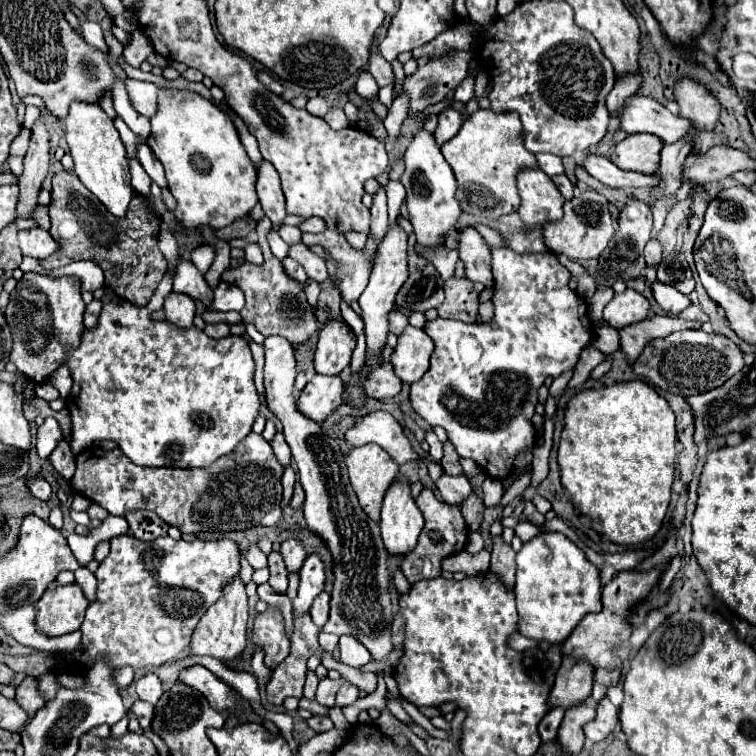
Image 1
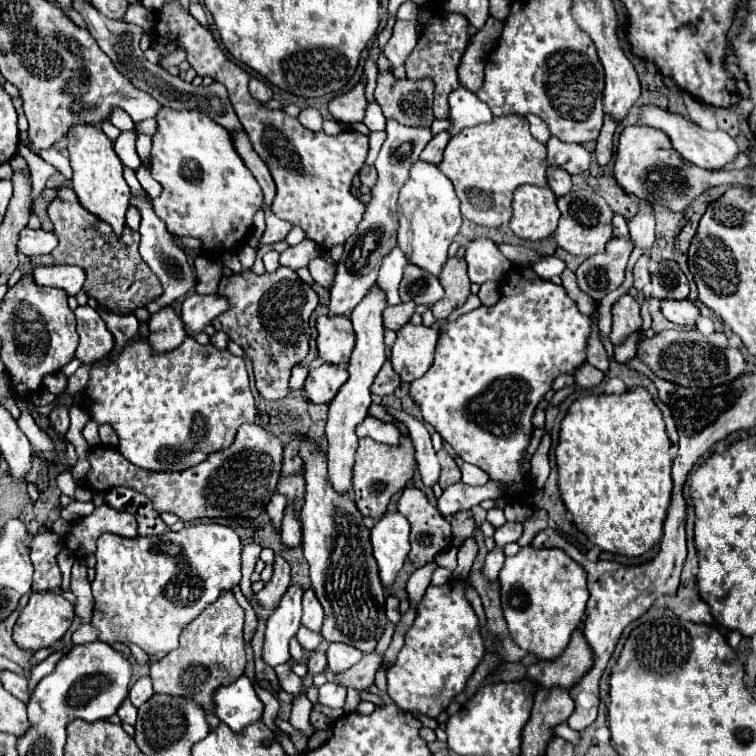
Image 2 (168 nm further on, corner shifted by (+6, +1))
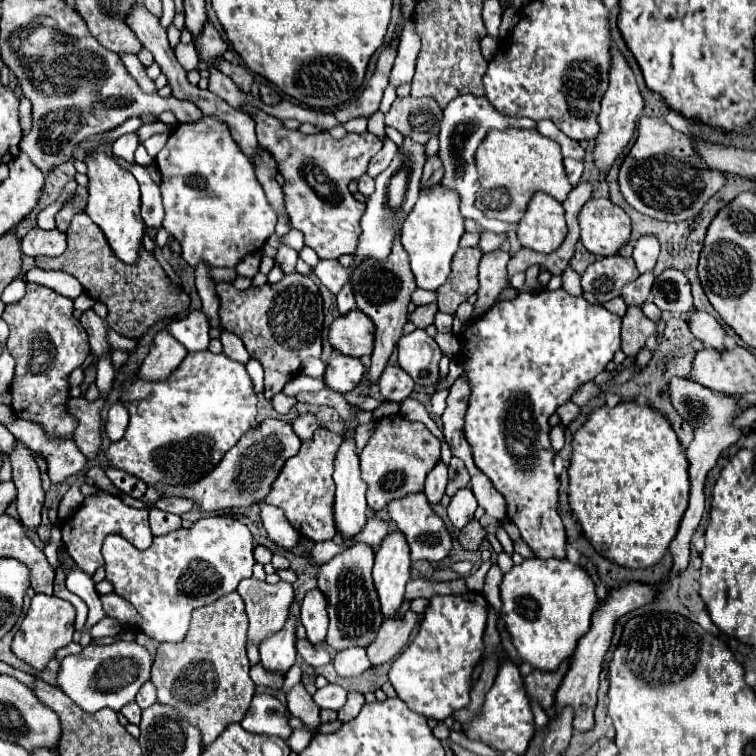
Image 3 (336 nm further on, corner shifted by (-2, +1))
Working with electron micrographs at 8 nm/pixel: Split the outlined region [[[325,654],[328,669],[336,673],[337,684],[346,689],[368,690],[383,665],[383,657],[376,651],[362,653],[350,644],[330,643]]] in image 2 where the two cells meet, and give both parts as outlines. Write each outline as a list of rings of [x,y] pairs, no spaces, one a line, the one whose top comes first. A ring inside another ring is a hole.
[[[333,642],[326,650],[327,667],[331,672],[342,673],[358,664],[363,653],[350,644]]]
[[[376,651],[363,653],[358,664],[342,673],[336,673],[338,685],[354,690],[368,690],[374,684],[375,674],[383,665],[383,657]]]

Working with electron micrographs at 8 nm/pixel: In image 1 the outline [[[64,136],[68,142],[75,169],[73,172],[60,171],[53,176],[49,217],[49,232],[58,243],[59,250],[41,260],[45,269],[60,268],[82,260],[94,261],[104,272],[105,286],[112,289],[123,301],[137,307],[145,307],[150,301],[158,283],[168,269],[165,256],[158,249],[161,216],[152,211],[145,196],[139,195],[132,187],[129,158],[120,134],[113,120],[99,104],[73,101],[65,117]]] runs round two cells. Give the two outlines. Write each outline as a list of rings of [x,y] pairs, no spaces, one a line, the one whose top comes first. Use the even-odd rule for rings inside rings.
[[[73,101],[65,117],[63,132],[73,158],[75,175],[112,215],[124,218],[135,190],[131,184],[129,158],[113,120],[99,104]]]
[[[60,171],[53,176],[51,183],[51,201],[49,204],[51,229],[49,229],[49,232],[58,243],[59,250],[41,260],[42,266],[50,270],[82,260],[94,261],[104,272],[106,288],[112,289],[116,293],[115,295],[121,297],[123,301],[128,301],[137,307],[145,307],[168,269],[165,256],[158,249],[159,230],[161,223],[163,223],[161,216],[152,211],[145,196],[135,192],[127,207],[125,217],[119,219],[112,215],[91,191],[86,189],[74,172]]]

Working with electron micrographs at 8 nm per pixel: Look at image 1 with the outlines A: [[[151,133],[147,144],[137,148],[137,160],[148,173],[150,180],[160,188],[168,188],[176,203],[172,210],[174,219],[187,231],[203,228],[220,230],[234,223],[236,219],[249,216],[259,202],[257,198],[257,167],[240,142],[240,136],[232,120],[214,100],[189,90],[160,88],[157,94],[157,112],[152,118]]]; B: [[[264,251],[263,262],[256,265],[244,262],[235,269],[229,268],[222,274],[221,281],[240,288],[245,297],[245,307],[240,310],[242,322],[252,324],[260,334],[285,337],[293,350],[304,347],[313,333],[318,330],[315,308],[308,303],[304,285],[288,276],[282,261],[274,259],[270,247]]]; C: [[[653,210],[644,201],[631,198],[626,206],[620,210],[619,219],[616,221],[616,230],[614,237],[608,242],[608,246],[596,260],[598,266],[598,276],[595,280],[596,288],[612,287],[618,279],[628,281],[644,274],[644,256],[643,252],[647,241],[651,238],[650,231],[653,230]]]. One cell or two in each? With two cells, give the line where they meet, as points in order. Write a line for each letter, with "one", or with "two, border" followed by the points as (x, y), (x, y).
A: two, border (147, 143), (152, 153), (162, 165), (167, 187)
B: one
C: one

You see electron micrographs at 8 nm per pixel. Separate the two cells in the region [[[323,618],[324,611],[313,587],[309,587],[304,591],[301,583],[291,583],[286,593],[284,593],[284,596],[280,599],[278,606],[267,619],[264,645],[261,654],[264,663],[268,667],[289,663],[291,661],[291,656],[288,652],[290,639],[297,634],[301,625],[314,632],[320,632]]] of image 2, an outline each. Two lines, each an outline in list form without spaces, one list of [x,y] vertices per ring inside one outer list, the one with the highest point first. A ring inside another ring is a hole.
[[[291,583],[278,606],[267,619],[261,655],[268,667],[279,666],[279,664],[291,661],[288,643],[301,628],[303,595],[304,588],[301,583]]]
[[[309,587],[304,591],[302,606],[301,625],[314,632],[320,632],[323,624],[324,611],[313,587]]]

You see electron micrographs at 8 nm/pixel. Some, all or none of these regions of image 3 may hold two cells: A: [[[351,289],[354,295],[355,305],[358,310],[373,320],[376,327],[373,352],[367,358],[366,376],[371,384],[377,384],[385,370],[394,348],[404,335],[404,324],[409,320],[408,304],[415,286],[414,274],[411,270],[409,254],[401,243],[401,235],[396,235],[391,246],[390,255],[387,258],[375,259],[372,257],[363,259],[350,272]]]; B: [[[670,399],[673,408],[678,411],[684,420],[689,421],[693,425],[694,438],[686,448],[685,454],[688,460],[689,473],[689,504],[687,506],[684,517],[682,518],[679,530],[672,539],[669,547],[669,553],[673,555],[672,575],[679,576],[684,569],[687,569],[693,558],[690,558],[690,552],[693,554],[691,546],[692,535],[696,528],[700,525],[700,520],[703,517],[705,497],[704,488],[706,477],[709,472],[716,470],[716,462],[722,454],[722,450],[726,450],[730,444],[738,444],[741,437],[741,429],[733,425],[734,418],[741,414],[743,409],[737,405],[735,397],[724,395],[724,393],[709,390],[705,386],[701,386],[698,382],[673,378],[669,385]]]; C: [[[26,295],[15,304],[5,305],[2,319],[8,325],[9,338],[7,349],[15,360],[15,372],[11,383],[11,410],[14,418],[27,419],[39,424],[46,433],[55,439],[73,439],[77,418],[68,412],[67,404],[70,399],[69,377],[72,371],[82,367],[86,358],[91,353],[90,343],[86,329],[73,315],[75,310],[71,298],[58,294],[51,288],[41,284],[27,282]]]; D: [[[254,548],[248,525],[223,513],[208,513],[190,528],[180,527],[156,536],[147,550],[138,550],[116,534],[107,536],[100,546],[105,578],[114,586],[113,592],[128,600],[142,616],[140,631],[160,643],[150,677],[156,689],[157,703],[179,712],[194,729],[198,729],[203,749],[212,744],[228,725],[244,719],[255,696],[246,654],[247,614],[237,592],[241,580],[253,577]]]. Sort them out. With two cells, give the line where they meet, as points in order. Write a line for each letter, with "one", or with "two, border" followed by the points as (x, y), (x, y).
A: one
B: one
C: one
D: two, border (236, 591), (225, 593), (195, 609), (180, 641), (160, 643)

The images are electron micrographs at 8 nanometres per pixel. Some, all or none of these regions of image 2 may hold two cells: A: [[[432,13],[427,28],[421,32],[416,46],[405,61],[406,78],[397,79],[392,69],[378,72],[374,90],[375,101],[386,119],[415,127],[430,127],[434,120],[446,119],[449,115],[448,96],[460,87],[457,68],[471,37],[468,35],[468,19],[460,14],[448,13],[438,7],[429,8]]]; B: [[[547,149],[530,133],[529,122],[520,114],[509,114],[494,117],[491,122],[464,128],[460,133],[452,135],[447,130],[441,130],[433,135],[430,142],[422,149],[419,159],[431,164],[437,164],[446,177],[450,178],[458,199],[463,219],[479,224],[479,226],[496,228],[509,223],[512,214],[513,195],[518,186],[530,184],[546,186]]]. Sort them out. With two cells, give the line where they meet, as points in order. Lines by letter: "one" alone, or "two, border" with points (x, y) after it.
A: two, border (406, 77), (410, 79), (428, 77), (433, 82), (432, 112), (434, 119)
B: two, border (453, 135), (445, 145), (441, 160), (437, 164)

